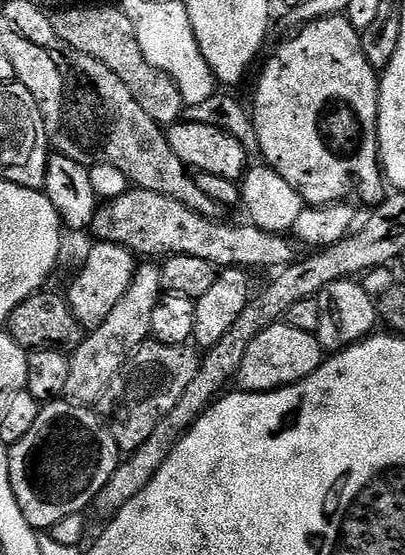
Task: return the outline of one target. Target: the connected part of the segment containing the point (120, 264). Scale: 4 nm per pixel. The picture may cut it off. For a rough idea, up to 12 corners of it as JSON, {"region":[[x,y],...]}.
{"region":[[95,241],[64,294],[86,332],[128,292],[135,255]]}

